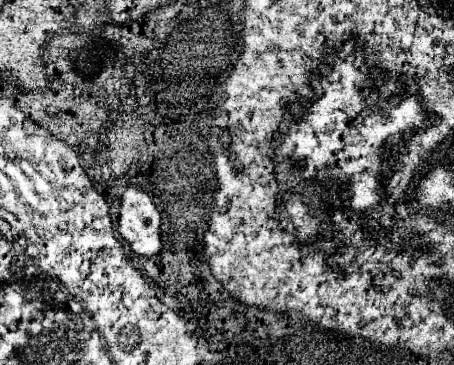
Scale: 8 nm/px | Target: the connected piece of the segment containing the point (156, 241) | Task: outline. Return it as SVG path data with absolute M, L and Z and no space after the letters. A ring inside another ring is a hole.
M128 186L122 194L118 230L136 254L154 256L160 252L160 212L144 190Z

